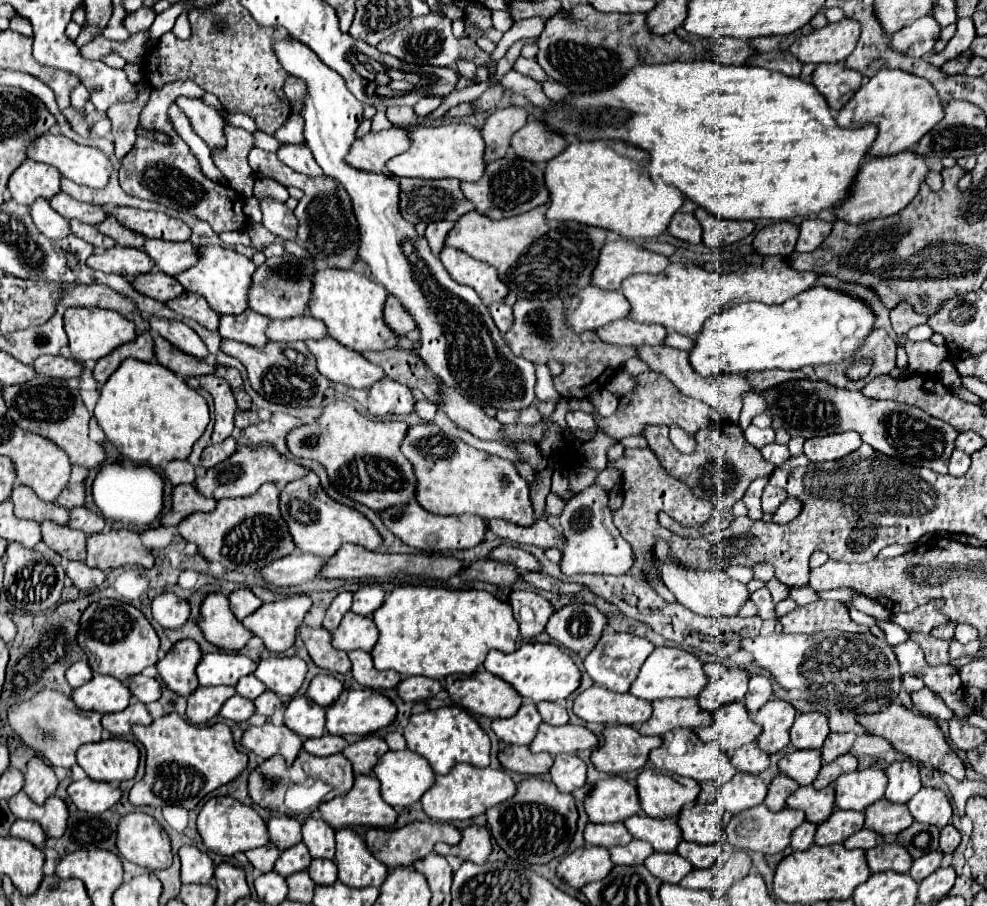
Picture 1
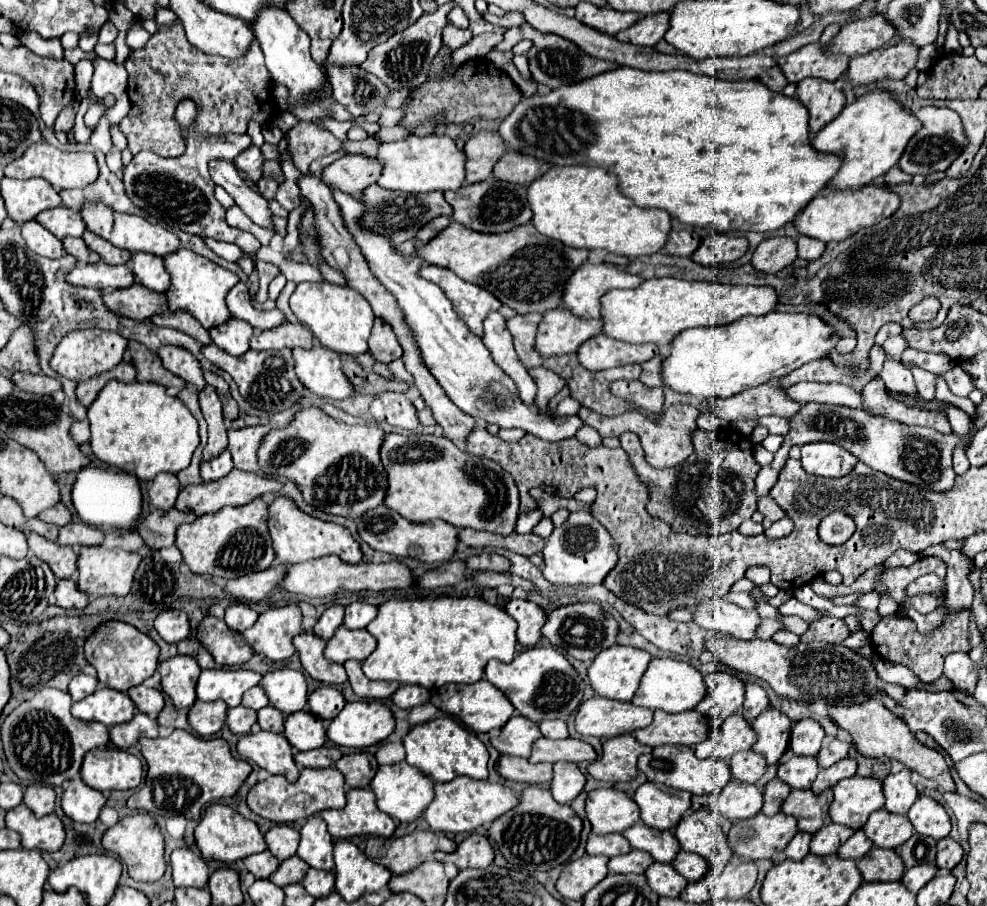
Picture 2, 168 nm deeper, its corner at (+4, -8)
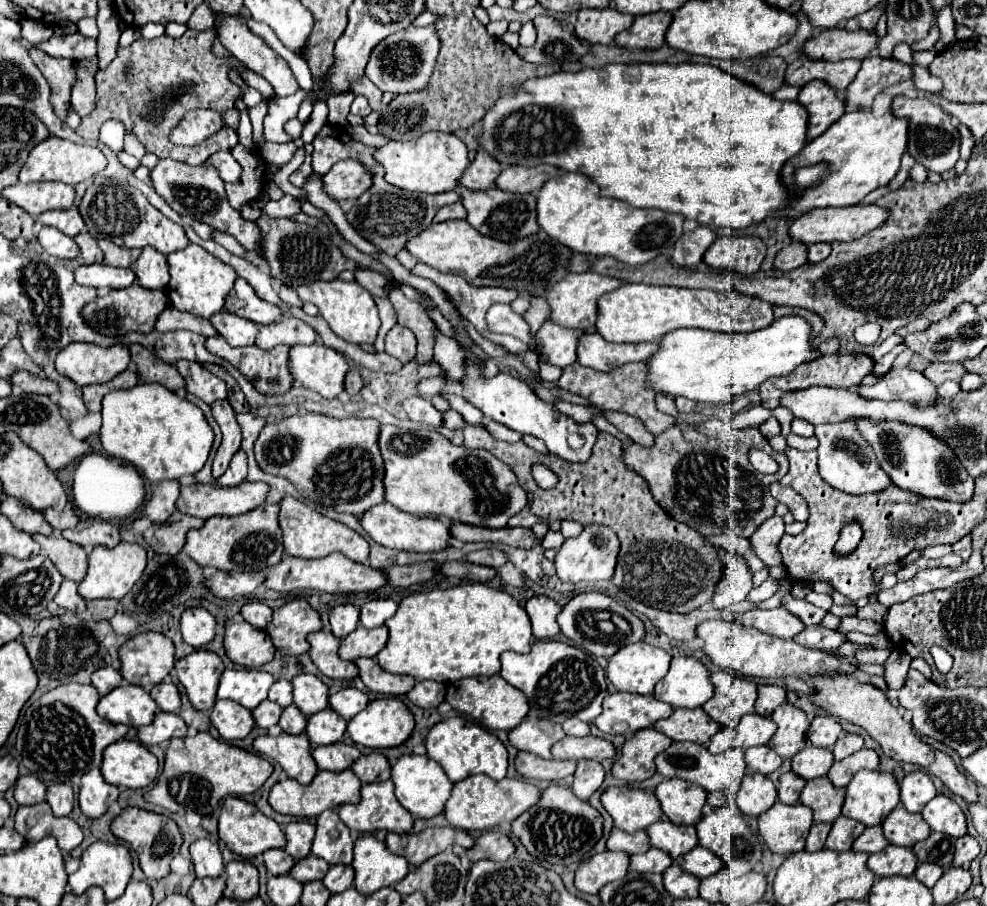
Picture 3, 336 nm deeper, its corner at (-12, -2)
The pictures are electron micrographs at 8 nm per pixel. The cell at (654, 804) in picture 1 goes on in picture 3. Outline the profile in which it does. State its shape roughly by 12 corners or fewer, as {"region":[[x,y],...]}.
{"region":[[686,780],[654,790],[674,824],[696,824],[706,790]]}

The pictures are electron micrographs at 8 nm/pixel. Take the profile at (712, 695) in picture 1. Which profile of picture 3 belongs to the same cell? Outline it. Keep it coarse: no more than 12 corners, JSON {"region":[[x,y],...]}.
{"region":[[726,670],[712,674],[702,708],[722,726],[754,712],[756,684]]}

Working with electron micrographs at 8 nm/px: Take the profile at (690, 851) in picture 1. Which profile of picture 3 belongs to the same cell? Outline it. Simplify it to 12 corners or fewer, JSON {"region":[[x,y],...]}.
{"region":[[702,846],[680,856],[686,872],[700,880],[722,868],[720,858]]}

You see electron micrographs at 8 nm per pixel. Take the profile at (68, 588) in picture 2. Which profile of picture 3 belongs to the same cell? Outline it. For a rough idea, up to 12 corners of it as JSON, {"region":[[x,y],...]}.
{"region":[[64,580],[54,602],[72,612],[84,612],[86,600],[78,584]]}

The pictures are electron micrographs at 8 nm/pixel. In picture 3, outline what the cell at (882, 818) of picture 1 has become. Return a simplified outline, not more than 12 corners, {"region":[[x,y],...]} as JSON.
{"region":[[896,806],[882,822],[896,846],[914,846],[930,836],[922,814]]}

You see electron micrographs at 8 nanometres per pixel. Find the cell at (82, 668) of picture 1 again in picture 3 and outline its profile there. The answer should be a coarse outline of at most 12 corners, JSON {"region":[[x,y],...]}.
{"region":[[104,666],[92,674],[100,696],[122,684],[116,668]]}

